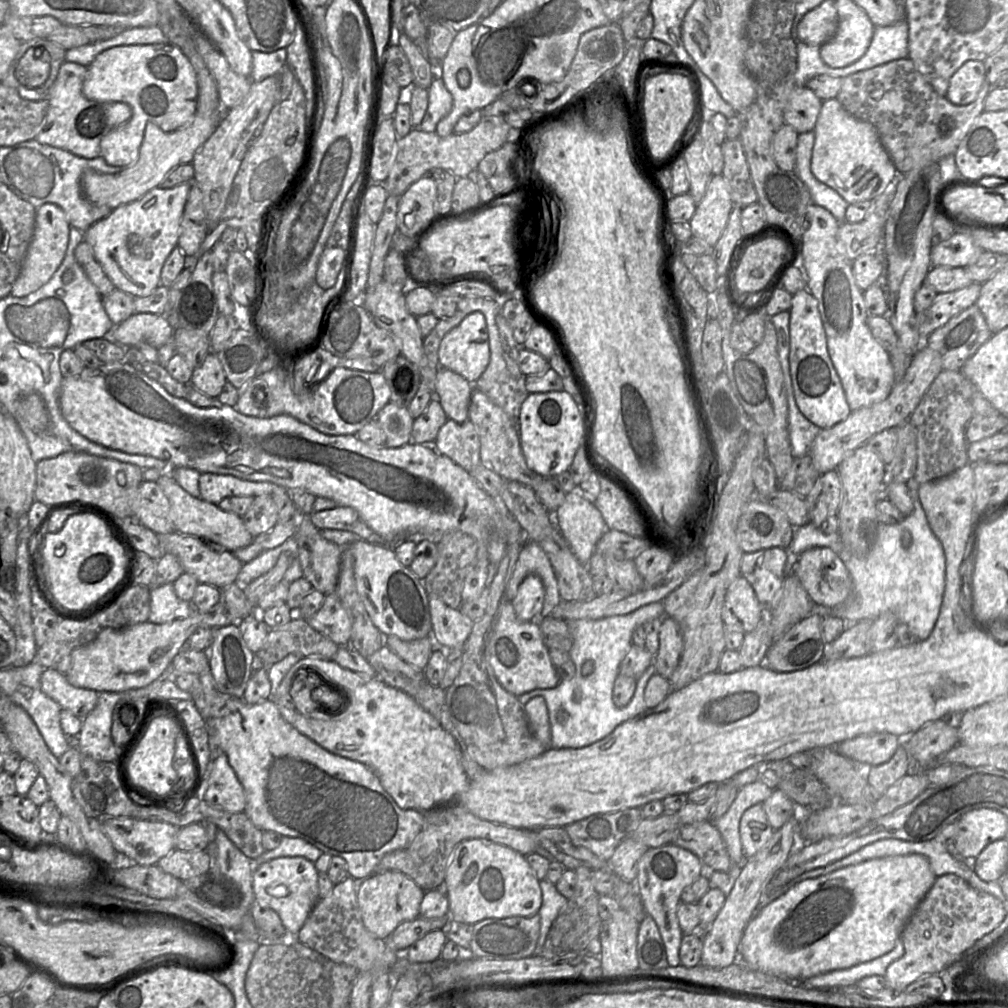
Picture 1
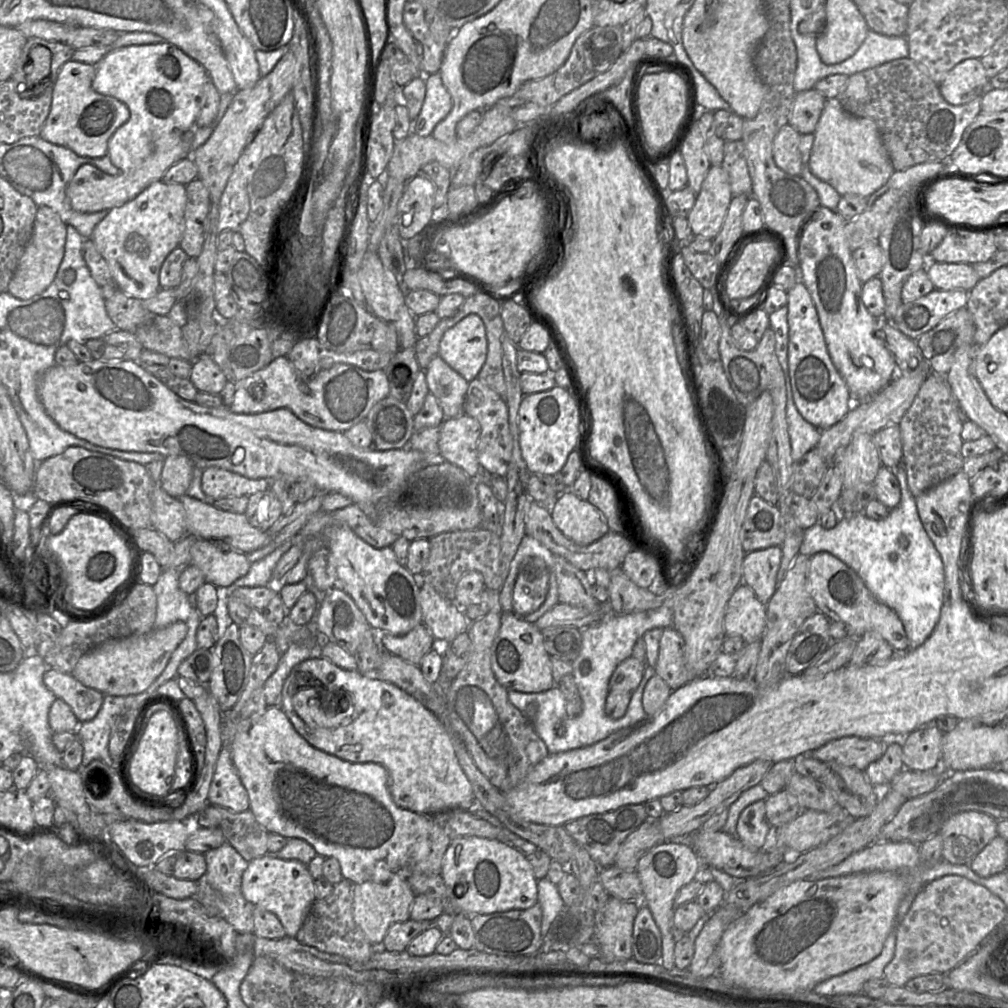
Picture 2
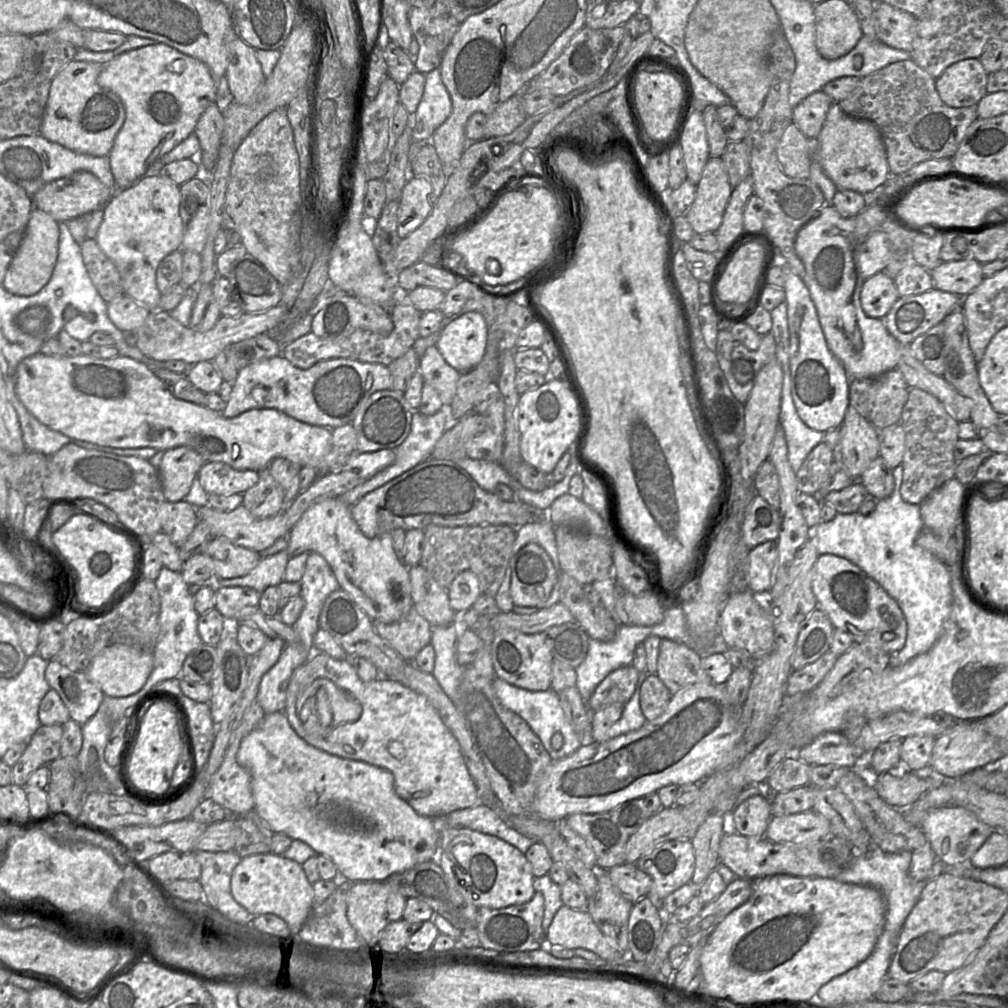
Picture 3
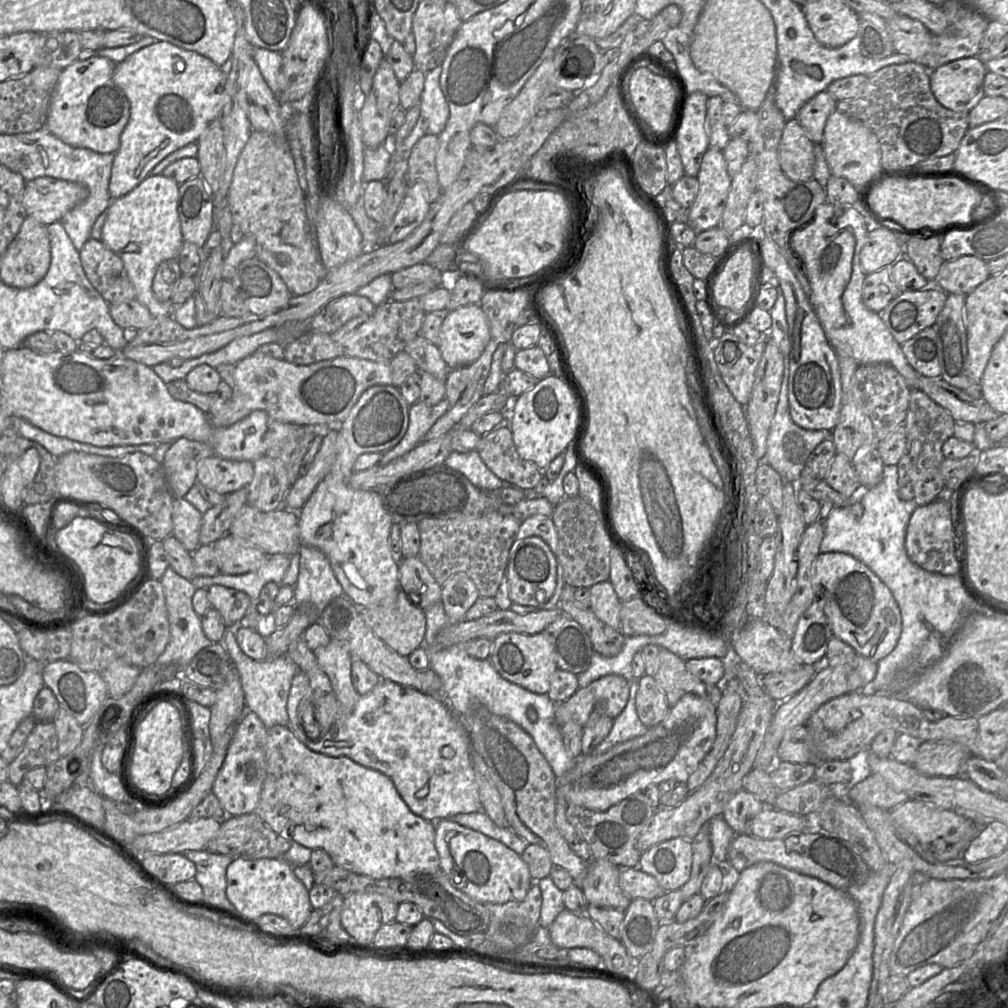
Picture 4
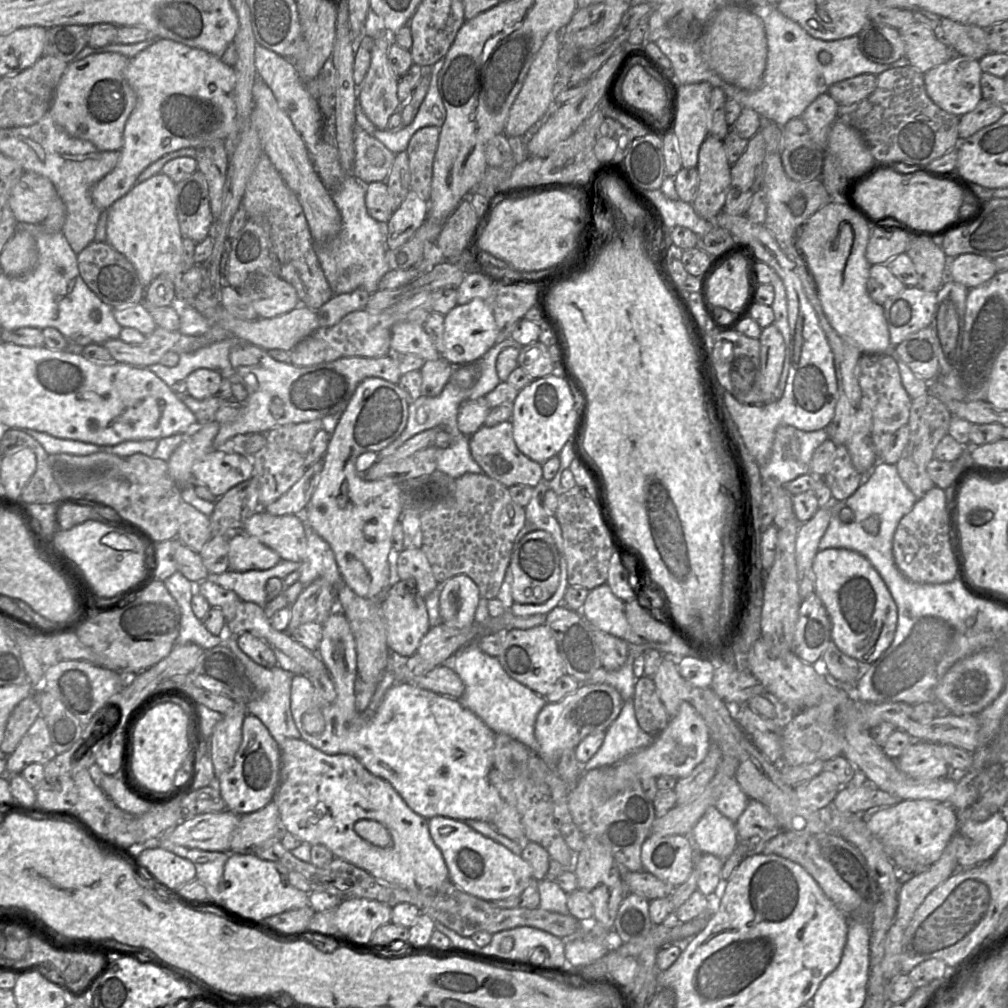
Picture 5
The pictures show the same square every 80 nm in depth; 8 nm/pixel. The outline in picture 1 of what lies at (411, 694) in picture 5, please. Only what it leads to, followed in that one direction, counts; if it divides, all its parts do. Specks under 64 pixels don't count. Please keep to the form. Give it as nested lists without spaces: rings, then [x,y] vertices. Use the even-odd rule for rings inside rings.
[[[307,656],[307,657],[302,657],[297,663],[295,663],[290,669],[289,671],[287,672],[287,674],[285,675],[285,677],[283,678],[283,680],[281,681],[277,691],[275,692],[274,696],[271,698],[274,700],[274,702],[276,703],[279,711],[280,711],[280,714],[282,715],[282,717],[288,722],[290,723],[294,728],[296,728],[301,734],[305,735],[306,737],[308,737],[309,739],[313,740],[315,743],[317,743],[319,746],[321,746],[322,748],[326,749],[327,751],[333,753],[333,754],[336,754],[336,755],[339,755],[339,756],[342,756],[344,758],[348,758],[348,759],[351,759],[351,760],[354,760],[354,761],[358,761],[360,763],[363,763],[365,764],[367,767],[369,767],[379,778],[380,780],[380,783],[381,785],[383,786],[383,788],[387,791],[387,793],[389,793],[389,795],[393,798],[393,800],[396,802],[396,804],[402,808],[402,809],[414,809],[414,810],[419,810],[419,811],[429,811],[431,809],[434,809],[436,807],[439,807],[439,806],[442,806],[442,805],[447,805],[447,804],[451,804],[451,803],[455,803],[456,800],[459,798],[459,796],[464,793],[468,788],[469,788],[469,785],[470,785],[470,779],[467,777],[467,775],[465,774],[464,772],[464,769],[463,767],[461,766],[460,762],[459,762],[459,759],[458,759],[458,756],[457,756],[457,753],[455,751],[455,747],[454,747],[454,744],[452,743],[452,741],[448,738],[447,734],[445,733],[444,729],[442,728],[442,726],[440,725],[440,723],[431,715],[429,714],[426,710],[424,710],[415,700],[413,697],[409,696],[408,694],[406,694],[405,692],[395,688],[395,687],[392,687],[388,684],[386,684],[385,682],[383,682],[381,679],[379,679],[378,677],[366,677],[364,675],[361,675],[357,672],[354,672],[354,671],[351,671],[351,670],[348,670],[346,668],[343,668],[341,667],[338,663],[336,663],[335,661],[333,661],[332,659],[329,659],[329,658],[324,658],[324,657],[321,657],[321,656]],[[300,669],[305,669],[308,671],[308,673],[310,675],[312,675],[312,679],[317,679],[321,682],[323,682],[324,684],[327,684],[328,687],[326,686],[319,686],[319,687],[316,687],[316,688],[313,688],[311,690],[311,694],[310,694],[310,697],[313,696],[313,693],[316,689],[318,688],[326,688],[326,689],[331,689],[332,691],[332,694],[334,694],[334,696],[336,696],[336,702],[337,702],[337,707],[336,705],[333,703],[333,704],[321,704],[321,696],[320,694],[317,694],[316,695],[316,698],[315,698],[315,703],[317,704],[317,707],[316,707],[316,711],[319,711],[319,708],[324,710],[328,715],[331,716],[330,719],[327,719],[327,720],[320,720],[320,719],[314,719],[314,718],[309,718],[309,717],[305,717],[303,716],[302,714],[300,714],[297,710],[296,710],[296,707],[294,705],[294,702],[293,702],[293,698],[294,698],[294,695],[296,694],[296,692],[303,686],[306,686],[308,687],[307,684],[303,684],[303,685],[300,685],[298,683],[298,674],[297,672],[300,670]]]

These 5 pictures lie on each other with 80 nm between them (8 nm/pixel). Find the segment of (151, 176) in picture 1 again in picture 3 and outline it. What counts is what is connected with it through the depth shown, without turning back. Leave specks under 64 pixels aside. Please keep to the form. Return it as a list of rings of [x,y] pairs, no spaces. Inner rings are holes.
[[[77,171],[71,176],[47,183],[32,196],[32,201],[34,208],[49,214],[57,222],[67,222],[103,209],[111,197],[112,190],[107,188],[94,174]]]

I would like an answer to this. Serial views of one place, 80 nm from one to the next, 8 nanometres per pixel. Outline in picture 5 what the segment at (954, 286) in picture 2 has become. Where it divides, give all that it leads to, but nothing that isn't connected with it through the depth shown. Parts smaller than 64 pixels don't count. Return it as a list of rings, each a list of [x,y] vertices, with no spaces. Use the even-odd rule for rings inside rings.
[[[961,254],[950,259],[947,266],[947,279],[969,289],[984,284],[996,273],[993,259],[976,254]]]

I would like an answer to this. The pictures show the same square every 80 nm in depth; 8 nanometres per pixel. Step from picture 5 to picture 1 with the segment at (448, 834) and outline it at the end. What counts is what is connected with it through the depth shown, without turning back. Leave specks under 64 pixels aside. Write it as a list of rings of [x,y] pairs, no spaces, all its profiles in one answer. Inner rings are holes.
[[[467,839],[455,846],[443,891],[449,900],[450,918],[471,925],[486,918],[533,916],[542,904],[540,881],[526,856],[487,839]]]

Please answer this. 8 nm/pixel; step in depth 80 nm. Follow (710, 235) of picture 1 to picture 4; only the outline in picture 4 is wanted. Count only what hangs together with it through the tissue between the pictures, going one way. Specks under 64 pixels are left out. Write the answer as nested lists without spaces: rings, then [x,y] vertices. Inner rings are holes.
[[[709,147],[697,175],[698,191],[687,210],[687,223],[696,232],[720,225],[726,199],[731,187],[731,176],[723,152]]]

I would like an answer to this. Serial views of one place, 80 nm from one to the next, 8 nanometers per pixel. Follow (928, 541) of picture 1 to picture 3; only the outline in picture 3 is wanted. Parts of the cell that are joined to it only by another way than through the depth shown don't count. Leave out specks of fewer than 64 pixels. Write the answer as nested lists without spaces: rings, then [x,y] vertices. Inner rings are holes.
[[[902,465],[896,466],[892,471],[895,480],[894,490],[889,497],[877,500],[873,512],[868,515],[859,512],[837,513],[832,520],[809,527],[808,539],[815,545],[818,555],[833,554],[848,559],[875,580],[897,602],[907,622],[904,647],[897,654],[890,655],[890,666],[899,667],[927,652],[935,644],[951,610],[952,590],[950,568],[915,542],[924,523],[920,515],[920,505],[905,502],[901,497]]]

